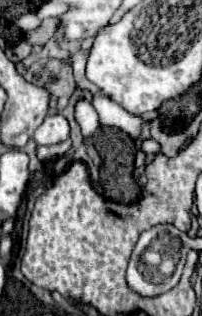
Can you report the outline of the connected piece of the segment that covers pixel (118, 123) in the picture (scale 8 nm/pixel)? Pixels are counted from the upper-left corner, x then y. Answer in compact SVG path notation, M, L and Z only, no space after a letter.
M95 93L93 99L91 99L91 103L93 103L93 107L95 107L99 115L102 126L117 127L117 129L125 131L127 135L131 135L133 139L137 139L141 135L143 121L141 121L139 115L127 113L121 105L117 105L115 101L111 101L103 93Z

